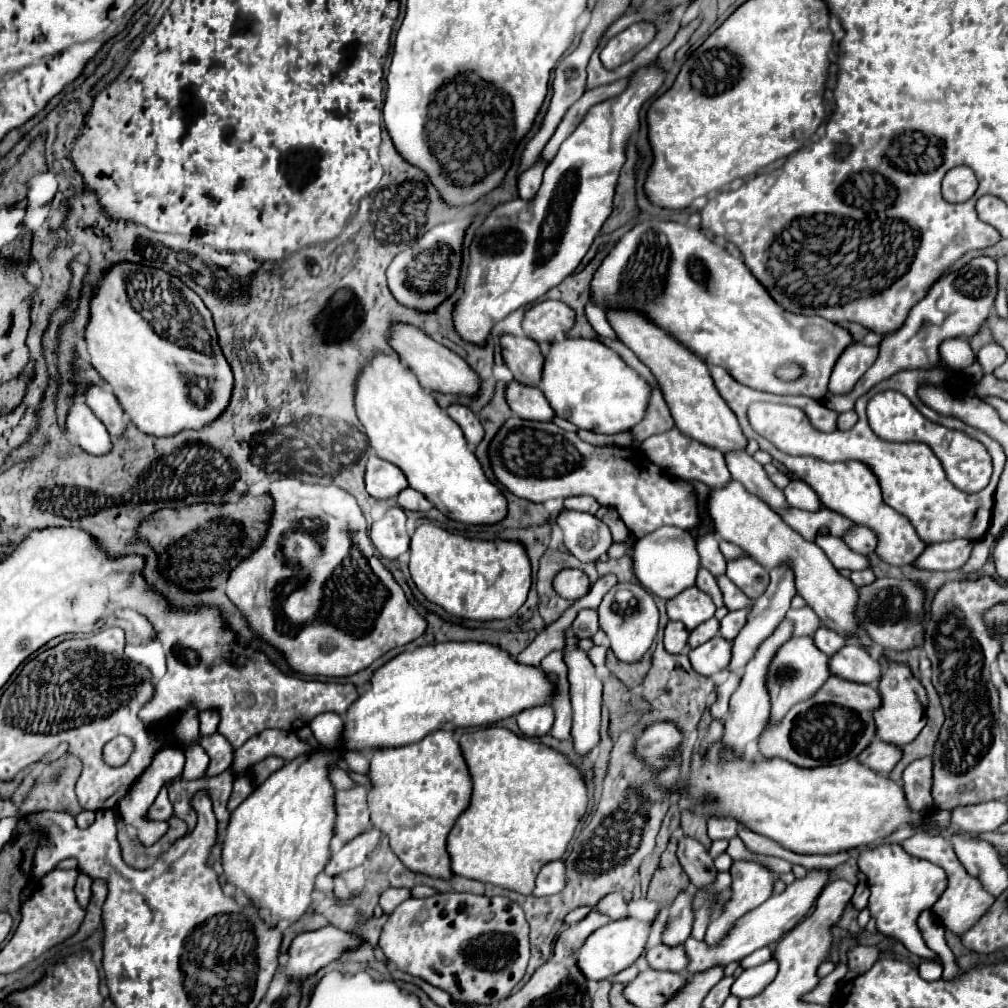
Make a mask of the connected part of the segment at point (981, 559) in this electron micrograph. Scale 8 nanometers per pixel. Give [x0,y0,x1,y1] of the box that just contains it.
[962,533,995,573]

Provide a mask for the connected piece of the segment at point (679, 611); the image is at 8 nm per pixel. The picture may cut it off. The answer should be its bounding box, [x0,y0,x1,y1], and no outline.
[667,586,717,632]

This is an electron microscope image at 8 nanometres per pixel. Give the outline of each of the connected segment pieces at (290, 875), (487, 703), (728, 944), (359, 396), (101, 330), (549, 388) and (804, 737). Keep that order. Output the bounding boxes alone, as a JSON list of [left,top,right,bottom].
[[221,748,339,924],[345,642,557,750],[685,868,831,974],[355,354,507,526],[85,264,233,438],[539,338,651,434],[757,676,881,768]]

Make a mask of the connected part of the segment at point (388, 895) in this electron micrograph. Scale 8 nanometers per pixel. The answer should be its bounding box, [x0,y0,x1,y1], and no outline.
[379,888,411,914]

